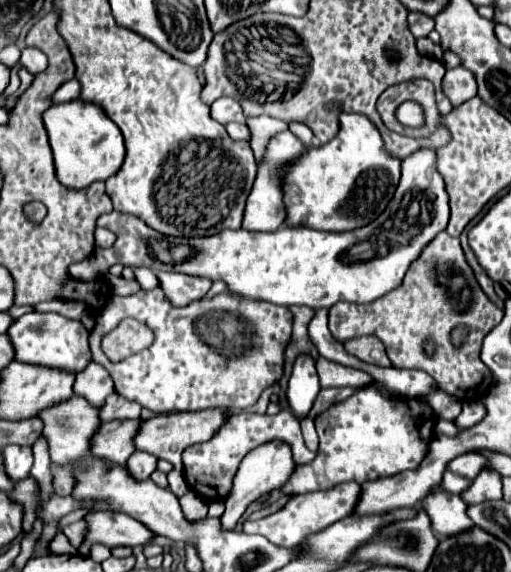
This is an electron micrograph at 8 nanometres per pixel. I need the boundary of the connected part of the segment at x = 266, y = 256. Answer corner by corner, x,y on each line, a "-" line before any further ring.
419,149
417,153
411,153
401,163
401,181
397,185
397,191
387,205
387,209
377,217
377,221
355,229
347,233
325,233
315,229
291,229
281,227
273,233
253,233
247,229
225,229
211,237
201,239
185,239
185,237
169,237
155,229
151,229
147,223
143,223
135,215
111,211
107,215
101,215
97,225
105,227
109,231
115,231
117,241
109,249
95,249
85,261
71,264
69,274
81,281
93,281
95,277
105,275
111,265
121,263
125,267
149,267
153,271
179,271
191,277
205,277
209,281
223,281
227,285
227,291
253,299
253,301
267,301
273,305
307,305
311,309
319,307
333,307
339,301
349,303
371,303
391,289
399,287
403,281
405,271
409,269
411,261
419,255
419,251
435,237
435,233
443,231
449,221
449,203
447,193
443,185
443,177
435,169
435,155
429,149

